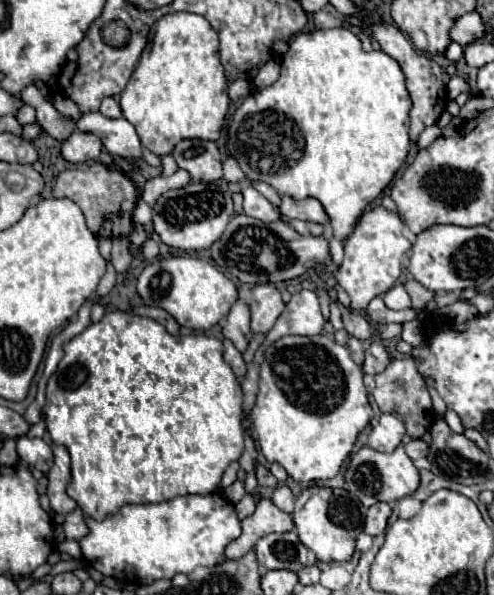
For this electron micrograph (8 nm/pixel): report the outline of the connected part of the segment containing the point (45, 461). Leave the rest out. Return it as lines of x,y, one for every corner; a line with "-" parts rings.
26,435
18,437
18,457
42,473
48,473
54,461
52,447
44,439
30,439

